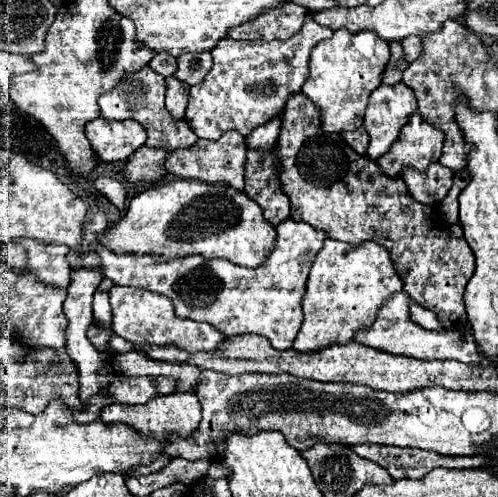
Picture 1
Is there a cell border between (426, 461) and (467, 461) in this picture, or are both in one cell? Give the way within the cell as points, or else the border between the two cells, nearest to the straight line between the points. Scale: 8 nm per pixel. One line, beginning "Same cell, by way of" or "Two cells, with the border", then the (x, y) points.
Same cell, by way of (447, 461)

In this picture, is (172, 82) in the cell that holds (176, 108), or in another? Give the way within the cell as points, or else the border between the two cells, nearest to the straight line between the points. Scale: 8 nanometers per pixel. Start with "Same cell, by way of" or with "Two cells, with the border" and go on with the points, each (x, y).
Same cell, by way of (172, 95)

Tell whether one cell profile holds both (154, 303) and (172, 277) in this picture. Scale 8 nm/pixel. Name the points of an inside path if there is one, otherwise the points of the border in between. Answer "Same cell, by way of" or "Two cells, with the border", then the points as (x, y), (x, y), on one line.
Two cells, with the border (114, 285), (144, 288), (149, 290), (149, 292), (162, 294), (171, 300), (175, 314), (179, 318), (188, 318), (197, 322), (208, 322), (228, 337)

